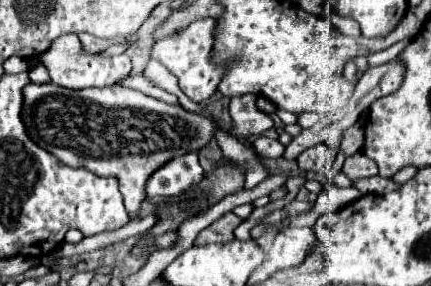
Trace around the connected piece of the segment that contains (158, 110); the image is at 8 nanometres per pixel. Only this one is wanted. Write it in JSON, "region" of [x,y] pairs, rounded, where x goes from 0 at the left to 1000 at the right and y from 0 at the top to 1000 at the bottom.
{"region":[[[67,290],[53,311],[53,325],[58,325],[53,423],[63,430],[72,486],[81,486],[90,514],[118,528],[142,570],[155,570],[160,584],[193,584],[234,619],[267,619],[276,633],[276,668],[285,682],[290,731],[304,766],[323,766],[323,731],[327,731],[323,710],[336,689],[341,626],[387,563],[471,521],[508,451],[508,430],[480,402],[439,395],[420,367],[392,367],[355,339],[341,339],[323,318],[295,318],[290,304],[276,297],[174,318],[174,311],[146,311],[123,290],[104,297]]]}

